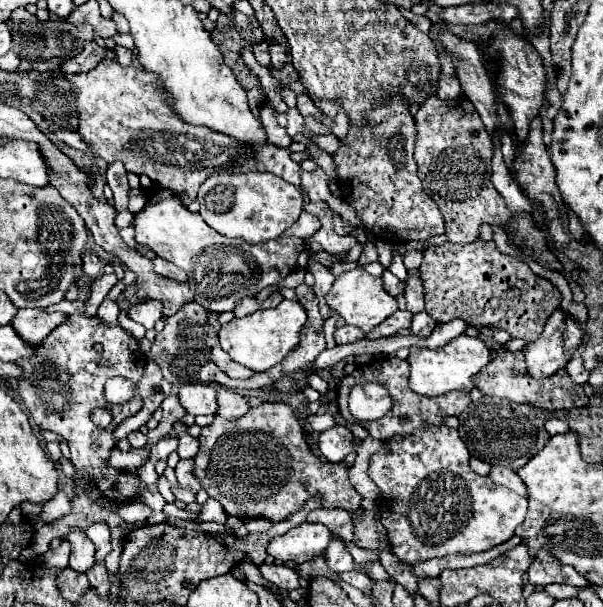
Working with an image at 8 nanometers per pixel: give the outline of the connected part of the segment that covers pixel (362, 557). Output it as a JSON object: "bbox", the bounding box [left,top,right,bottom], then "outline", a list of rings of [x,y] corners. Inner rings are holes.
{"bbox":[347,544,379,564],"outline":[[[347,544],[347,550],[351,552],[351,556],[355,558],[355,562],[357,562],[357,564],[365,564],[367,562],[379,559],[377,554],[369,552],[369,550],[365,550],[365,552],[359,552],[359,548],[357,548],[355,544]]]}

